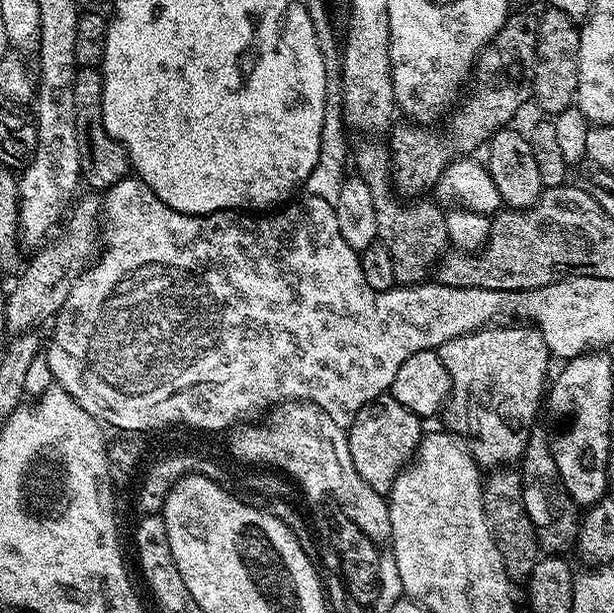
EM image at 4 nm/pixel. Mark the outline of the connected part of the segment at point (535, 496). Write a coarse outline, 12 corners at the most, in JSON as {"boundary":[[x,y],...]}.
{"boundary":[[533,430],[520,460],[539,550],[569,552],[580,511],[551,440]]}

